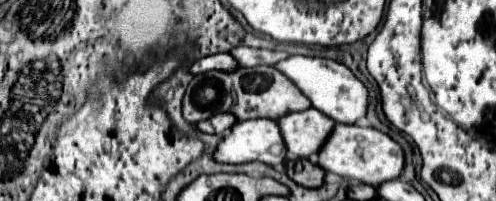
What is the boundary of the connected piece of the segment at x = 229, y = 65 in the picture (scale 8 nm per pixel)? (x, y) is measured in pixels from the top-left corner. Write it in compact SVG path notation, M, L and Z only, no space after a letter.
M214 54L214 56L206 56L200 58L192 64L192 72L194 74L206 74L212 70L224 70L224 72L236 72L240 68L240 64L232 58L232 54Z

